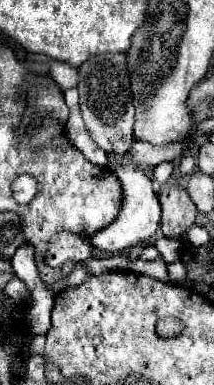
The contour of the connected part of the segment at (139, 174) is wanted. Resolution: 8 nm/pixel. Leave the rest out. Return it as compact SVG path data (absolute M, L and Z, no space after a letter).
M121 165L121 167L109 167L113 175L117 175L121 189L123 189L123 201L121 201L121 211L117 215L117 219L113 223L109 223L105 229L97 231L95 235L89 237L89 243L95 249L107 251L107 253L117 253L121 249L139 245L149 241L157 227L159 227L159 217L161 217L161 209L159 209L159 201L155 197L151 179L147 177L147 173L141 167L135 165Z

